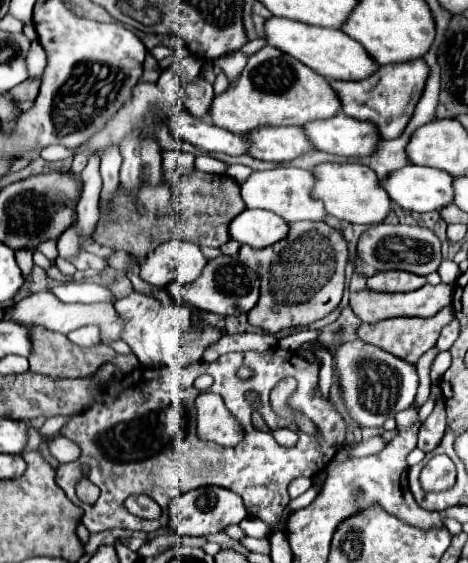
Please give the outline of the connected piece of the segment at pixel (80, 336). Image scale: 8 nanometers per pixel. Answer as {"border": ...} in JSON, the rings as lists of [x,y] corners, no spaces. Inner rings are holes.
{"border":[[[88,325],[88,327],[82,327],[78,331],[72,331],[70,337],[74,339],[76,345],[84,345],[84,347],[90,347],[94,343],[100,341],[100,329],[94,327],[94,325]]]}

